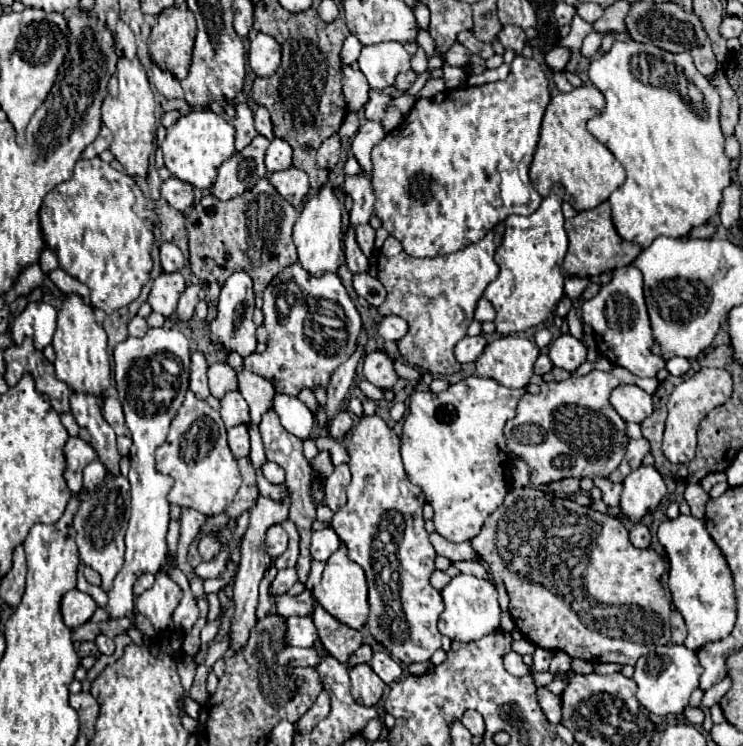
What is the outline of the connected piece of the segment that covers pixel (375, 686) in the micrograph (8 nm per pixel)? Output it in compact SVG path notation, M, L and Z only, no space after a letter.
M362 663L350 669L352 697L360 705L376 705L384 691L384 681L372 671L370 665Z

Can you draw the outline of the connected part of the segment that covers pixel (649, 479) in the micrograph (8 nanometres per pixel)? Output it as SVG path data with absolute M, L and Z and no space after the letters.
M640 465L624 479L620 511L632 523L642 521L644 515L654 511L666 493L666 485L656 467Z

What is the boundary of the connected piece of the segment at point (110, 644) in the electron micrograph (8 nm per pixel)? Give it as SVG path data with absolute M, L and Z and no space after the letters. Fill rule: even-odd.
M98 635L98 637L94 639L94 643L96 643L96 647L98 647L100 653L104 653L104 655L112 655L112 653L114 653L114 641L112 641L110 637Z

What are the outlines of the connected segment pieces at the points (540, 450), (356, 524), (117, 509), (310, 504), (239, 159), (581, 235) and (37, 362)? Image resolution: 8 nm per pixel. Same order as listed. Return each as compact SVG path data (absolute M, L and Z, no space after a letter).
M622 367L604 373L592 369L588 375L574 375L566 381L542 383L538 395L526 393L518 403L518 413L504 427L508 451L522 457L530 467L532 485L548 485L566 477L608 477L622 461L628 445L626 421L618 417L610 405L610 389L614 385L634 383L654 393L658 379L642 379Z
M378 415L362 417L358 427L352 429L348 455L350 455L350 473L352 473L352 481L346 487L348 501L340 511L334 513L332 529L346 545L348 557L356 561L366 573L370 633L376 641L380 641L390 651L390 655L396 661L402 661L406 665L428 661L432 653L440 649L442 633L438 631L436 623L440 613L444 611L444 605L442 605L440 591L436 591L430 585L436 551L428 541L428 533L424 529L424 519L422 519L422 505L426 503L426 497L422 497L422 489L418 489L408 481L400 459L400 439Z
M122 475L116 479L108 479L106 485L94 493L92 503L82 503L74 517L74 527L78 531L76 545L80 551L80 559L84 561L84 565L88 565L100 573L100 577L102 577L100 587L106 593L112 589L112 581L118 575L118 571L122 569L124 531L126 531L128 517L130 517L130 483Z
M268 409L262 415L260 421L260 433L264 439L264 447L266 447L266 457L268 461L278 463L284 471L286 471L286 487L290 491L290 515L288 519L296 525L298 533L300 533L300 557L296 561L296 571L298 571L298 581L306 583L308 573L310 573L310 565L312 565L312 557L310 557L310 535L312 535L312 523L316 521L316 507L314 507L314 499L310 493L310 483L312 483L312 473L310 473L310 463L304 459L302 455L302 439L294 437L292 433L288 433L282 423L280 417L274 409Z
M256 135L244 151L234 153L228 161L224 161L218 169L218 179L212 187L212 193L218 199L228 201L242 195L246 189L252 189L258 179L266 177L264 153L268 145L270 141L266 137Z
M604 201L594 209L576 213L572 219L564 223L568 235L568 251L564 257L564 273L568 277L596 277L604 271L614 271L618 267L630 265L642 247L638 243L630 243L622 239L610 219L610 203Z
M26 339L22 345L6 347L4 359L6 359L4 379L6 379L8 387L14 387L24 373L32 373L34 381L36 381L36 389L50 399L50 405L58 413L70 411L68 385L54 377L54 365L42 355L42 351L34 349L30 339Z

